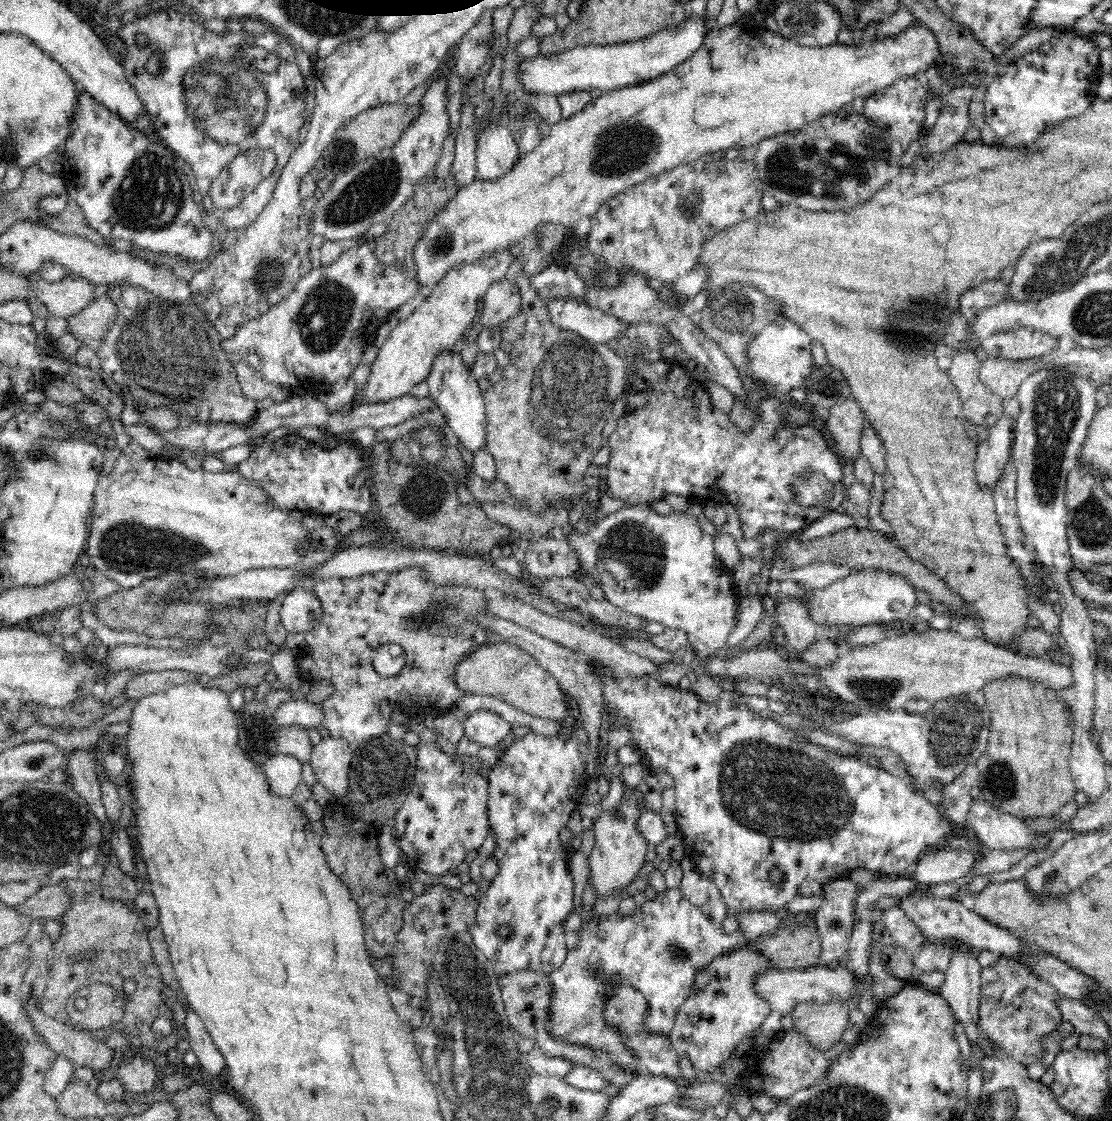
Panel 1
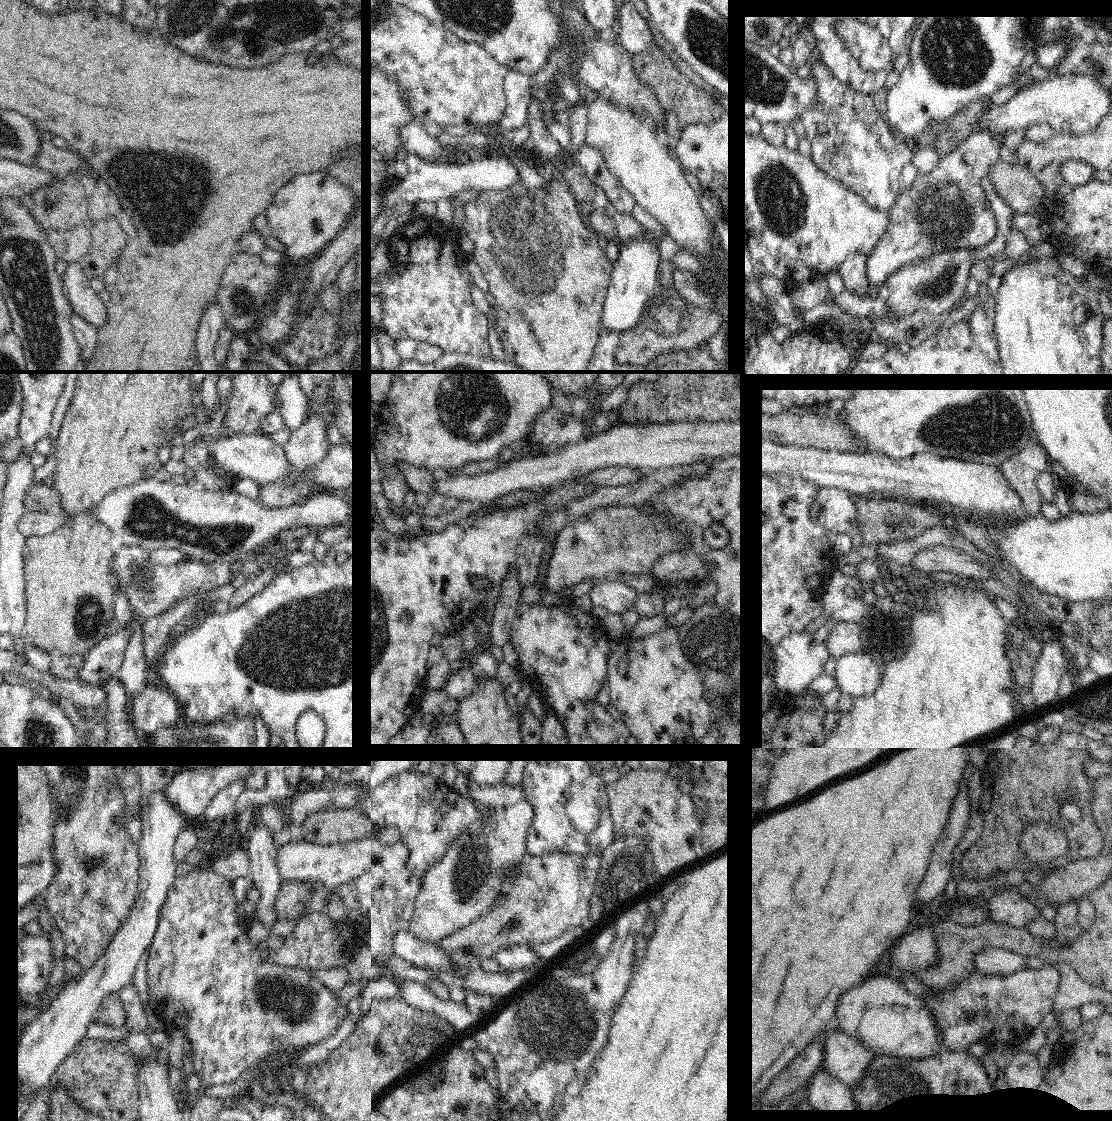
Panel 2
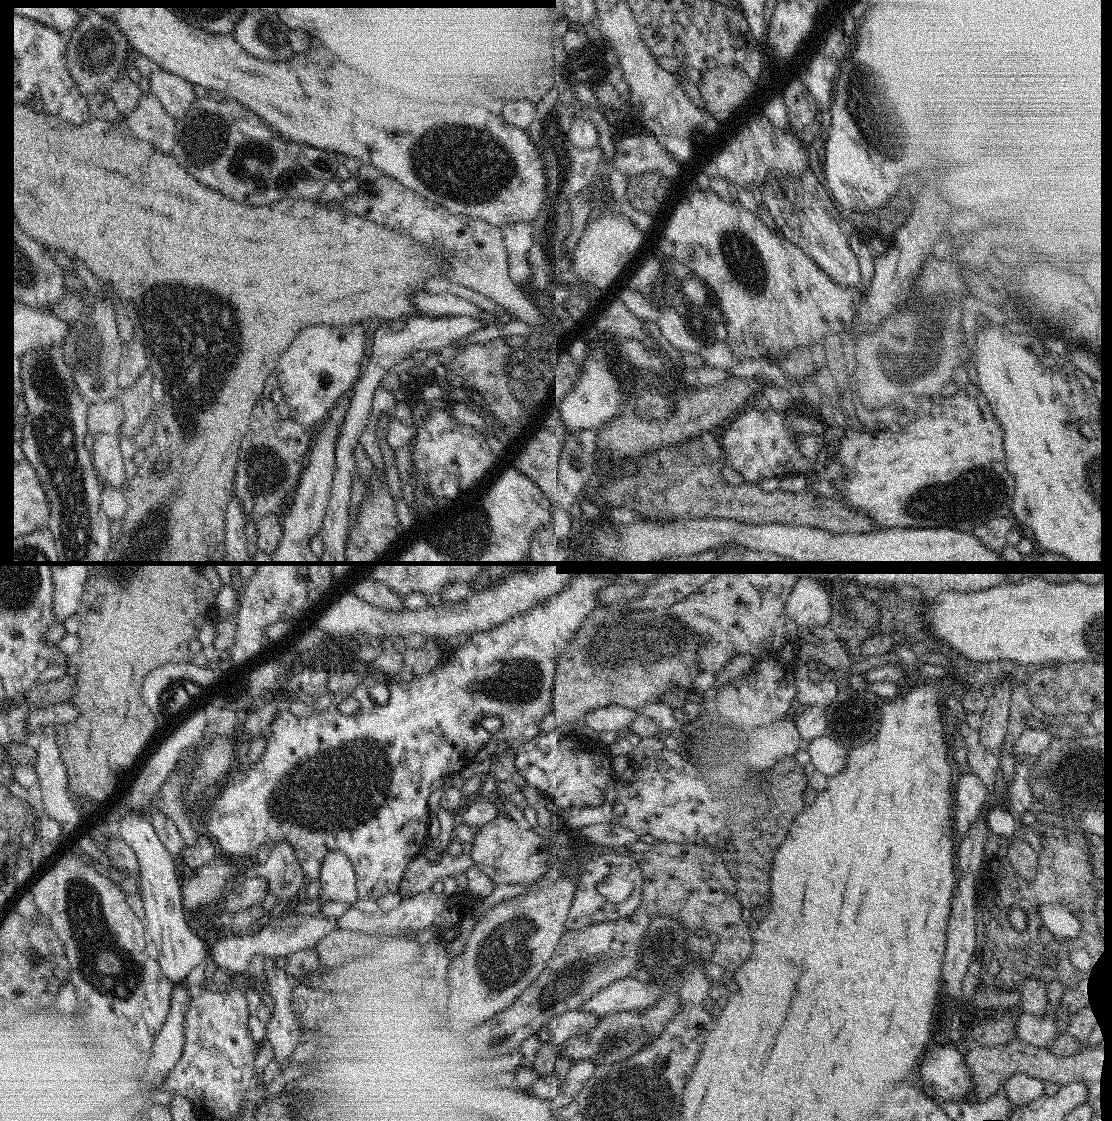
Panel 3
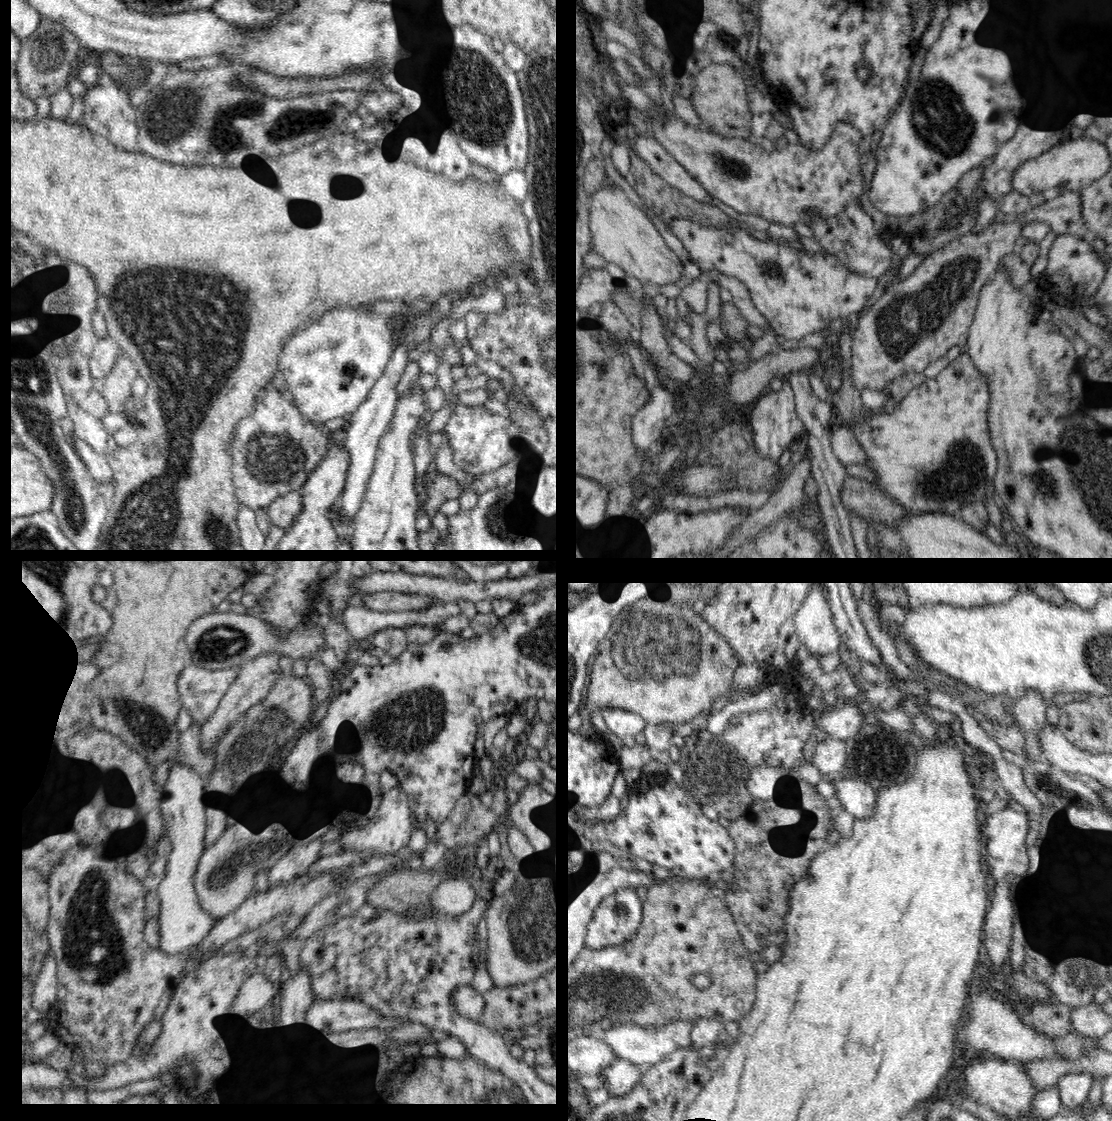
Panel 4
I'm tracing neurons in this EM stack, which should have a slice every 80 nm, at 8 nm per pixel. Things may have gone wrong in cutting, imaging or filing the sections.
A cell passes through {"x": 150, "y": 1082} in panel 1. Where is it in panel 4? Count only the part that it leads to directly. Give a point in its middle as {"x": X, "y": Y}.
{"x": 1088, "y": 1021}

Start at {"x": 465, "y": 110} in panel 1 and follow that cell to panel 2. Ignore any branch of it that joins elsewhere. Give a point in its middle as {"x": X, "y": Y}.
{"x": 635, "y": 36}

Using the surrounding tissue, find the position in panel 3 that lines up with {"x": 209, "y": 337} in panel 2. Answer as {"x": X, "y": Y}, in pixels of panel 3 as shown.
{"x": 235, "y": 509}

